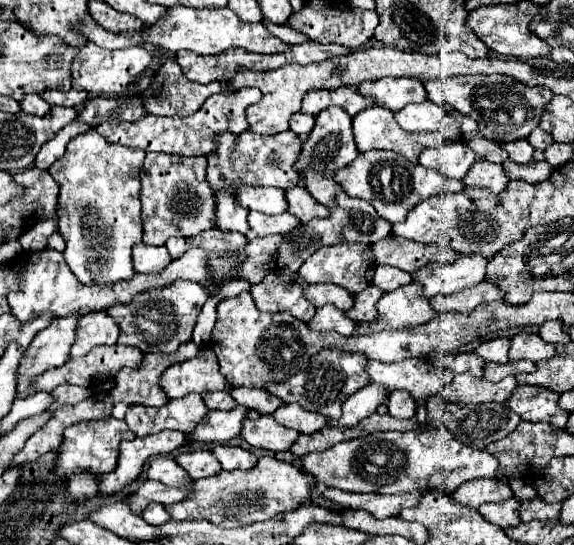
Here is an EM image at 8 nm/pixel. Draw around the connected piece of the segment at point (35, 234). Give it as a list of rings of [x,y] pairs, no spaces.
[[[58,203],[58,207],[56,207],[56,217],[54,217],[54,219],[42,221],[42,223],[34,225],[32,229],[28,229],[28,231],[24,231],[24,233],[20,235],[18,241],[20,241],[20,245],[24,247],[24,251],[34,253],[34,251],[40,251],[40,249],[46,247],[48,237],[58,231],[58,215],[60,215],[60,211],[62,211],[62,205]]]

